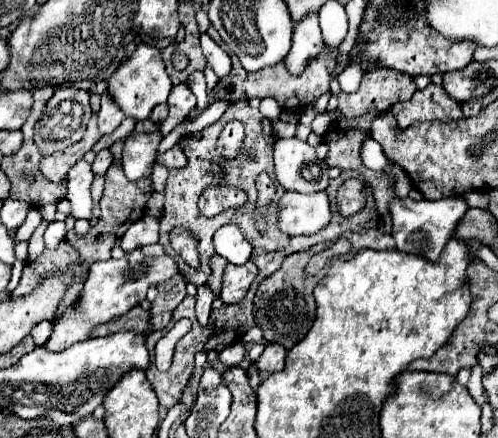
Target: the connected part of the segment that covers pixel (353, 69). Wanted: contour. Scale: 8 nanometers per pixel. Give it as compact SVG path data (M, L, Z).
M351 63L351 65L337 77L341 91L343 91L343 93L355 93L355 91L359 89L361 77L363 77L363 71L359 69L359 65L357 65L357 63Z

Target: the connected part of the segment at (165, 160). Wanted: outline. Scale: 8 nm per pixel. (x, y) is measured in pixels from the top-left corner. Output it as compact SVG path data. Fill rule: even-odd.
M175 145L175 147L171 147L169 151L165 151L163 155L159 155L159 157L157 157L157 163L163 165L163 167L167 167L167 169L181 169L181 167L185 167L187 159L185 159L181 147Z

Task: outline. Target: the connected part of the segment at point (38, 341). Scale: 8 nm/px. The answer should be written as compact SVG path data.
M51 321L39 323L35 329L32 329L30 335L35 339L35 345L41 347L49 339L49 335L51 335Z

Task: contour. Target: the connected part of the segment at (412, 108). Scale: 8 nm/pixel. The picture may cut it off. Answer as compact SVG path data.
M427 85L423 91L415 91L409 101L401 101L393 105L393 115L401 127L409 127L415 121L423 119L455 119L463 117L461 103L451 99L443 85Z

